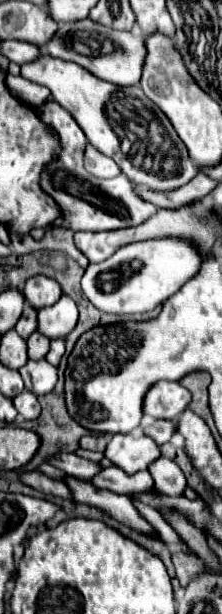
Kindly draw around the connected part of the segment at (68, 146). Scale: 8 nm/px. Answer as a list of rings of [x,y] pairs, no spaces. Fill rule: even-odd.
[[[49,99],[45,105],[37,107],[37,113],[59,133],[63,145],[59,159],[47,165],[41,179],[43,189],[59,203],[63,213],[67,213],[67,217],[63,217],[59,225],[73,231],[111,231],[141,225],[151,215],[155,215],[157,207],[149,201],[143,201],[125,175],[119,175],[119,179],[97,179],[83,169],[83,151],[87,145],[87,137],[69,111],[65,111],[55,99]]]

